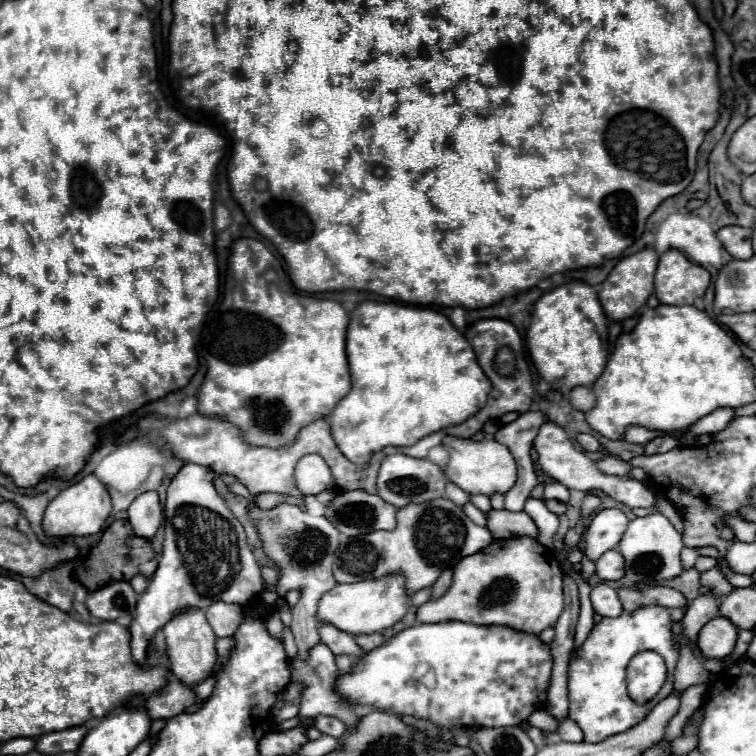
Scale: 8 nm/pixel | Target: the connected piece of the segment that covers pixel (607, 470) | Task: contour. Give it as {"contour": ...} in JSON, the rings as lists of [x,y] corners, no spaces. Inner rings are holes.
{"contour":[[[612,456],[598,460],[596,466],[598,466],[598,470],[602,474],[616,474],[616,476],[622,476],[622,474],[626,474],[630,470],[630,466],[624,460],[618,460],[618,458],[612,458]]]}

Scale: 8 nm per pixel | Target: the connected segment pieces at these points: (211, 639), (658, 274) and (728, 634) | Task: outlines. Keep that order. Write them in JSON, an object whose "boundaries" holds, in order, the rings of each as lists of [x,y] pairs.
{"boundaries":[[[[186,610],[178,614],[174,620],[170,620],[170,624],[158,630],[155,642],[160,651],[167,656],[172,674],[184,686],[196,686],[214,674],[214,668],[218,664],[216,636],[202,610]]],[[[668,250],[660,256],[654,276],[654,294],[662,304],[682,306],[702,298],[710,284],[710,274],[690,262],[680,250]]],[[[716,616],[702,626],[698,634],[698,648],[704,658],[726,660],[734,650],[736,636],[738,636],[738,630],[726,618]]]]}

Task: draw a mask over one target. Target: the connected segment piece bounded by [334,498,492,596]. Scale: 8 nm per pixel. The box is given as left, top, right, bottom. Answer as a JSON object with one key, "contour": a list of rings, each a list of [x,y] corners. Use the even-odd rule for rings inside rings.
{"contour":[[[446,498],[432,500],[430,504],[408,504],[398,510],[398,526],[394,532],[364,534],[340,550],[334,564],[334,578],[338,584],[354,584],[360,580],[384,578],[388,574],[402,574],[410,596],[432,586],[446,568],[480,552],[490,542],[492,536],[488,528],[476,526],[460,506]]]}

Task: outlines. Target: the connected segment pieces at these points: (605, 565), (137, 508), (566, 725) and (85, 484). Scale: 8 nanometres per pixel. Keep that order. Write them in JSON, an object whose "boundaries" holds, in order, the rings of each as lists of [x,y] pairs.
{"boundaries":[[[[608,550],[604,556],[600,556],[596,560],[596,574],[602,582],[610,582],[610,580],[620,580],[624,572],[624,564],[622,564],[622,556],[616,550]]],[[[158,492],[140,494],[128,508],[128,520],[136,536],[150,540],[164,520],[164,510],[160,506]]],[[[564,718],[560,728],[558,728],[558,736],[564,740],[564,742],[582,742],[584,740],[584,734],[580,730],[580,726],[572,720],[572,718]]],[[[90,474],[90,476],[84,476],[80,482],[64,488],[48,504],[48,508],[44,512],[44,520],[42,520],[42,530],[46,536],[52,536],[52,538],[90,536],[90,534],[96,534],[102,530],[110,512],[112,512],[112,504],[110,504],[108,490],[104,488],[104,484],[100,484],[100,480],[94,474]]]]}

